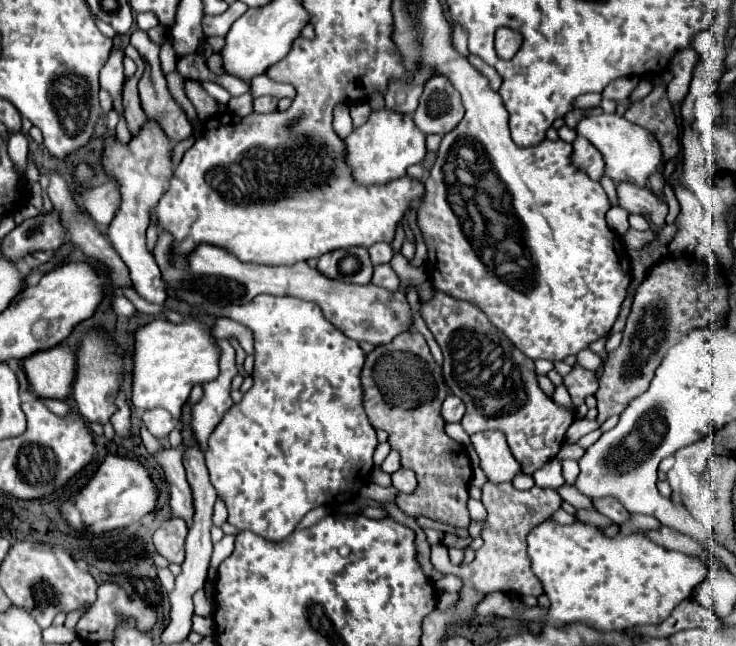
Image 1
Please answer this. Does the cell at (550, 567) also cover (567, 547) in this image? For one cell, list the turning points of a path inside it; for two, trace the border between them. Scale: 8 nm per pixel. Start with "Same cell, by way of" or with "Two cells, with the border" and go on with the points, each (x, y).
Same cell, by way of (560, 552)

